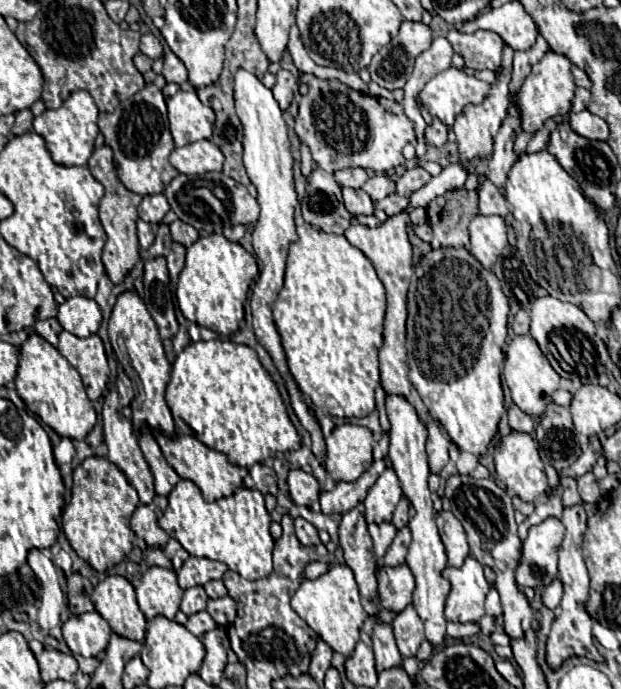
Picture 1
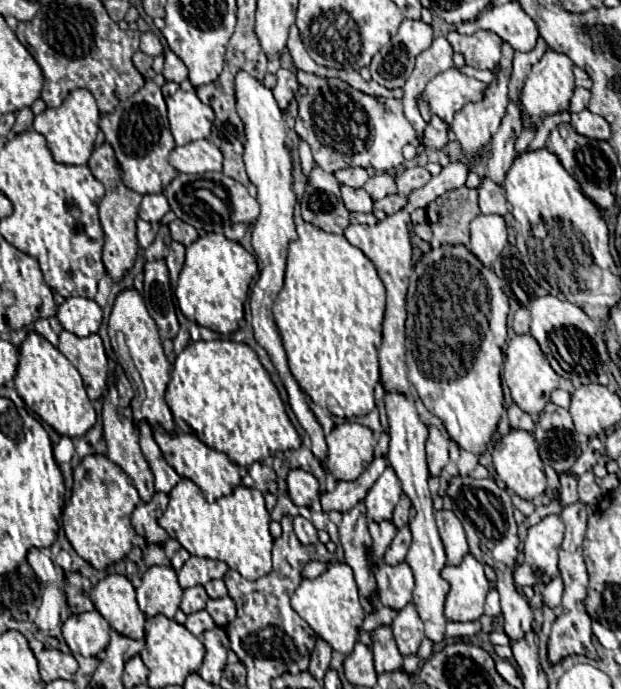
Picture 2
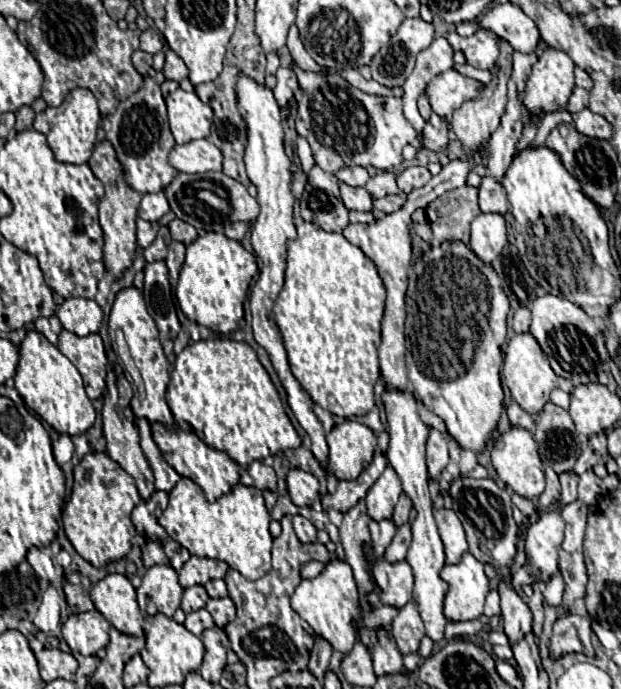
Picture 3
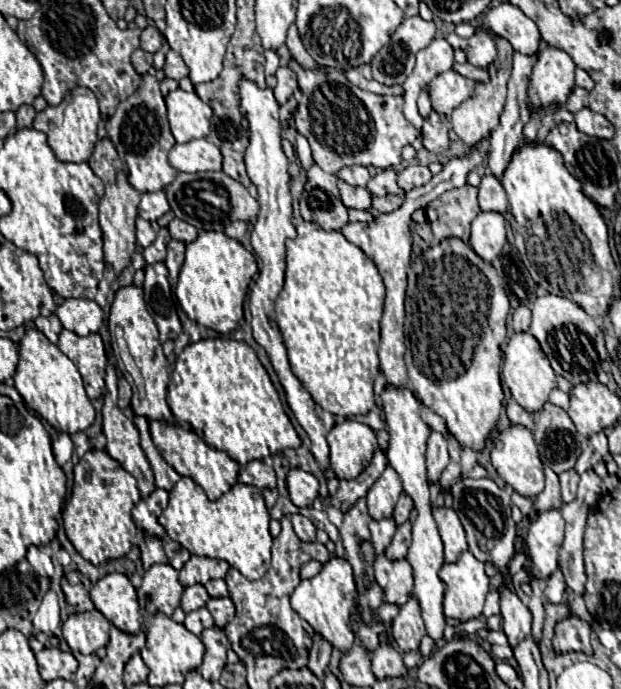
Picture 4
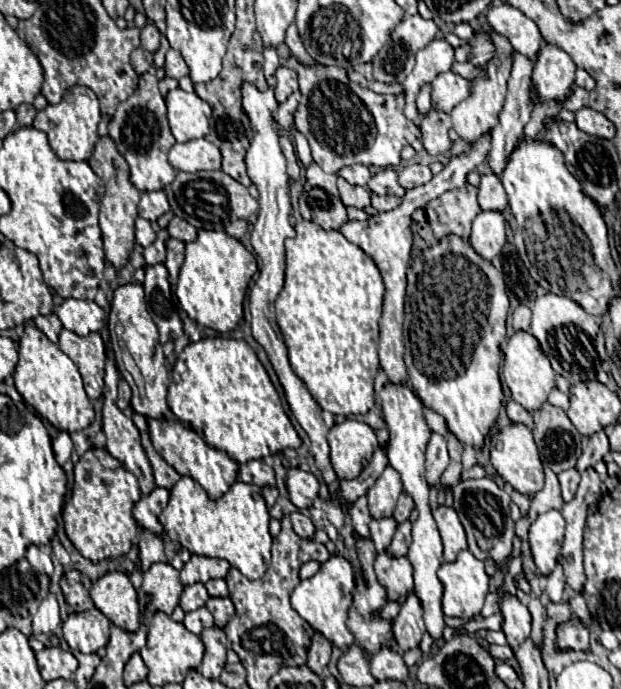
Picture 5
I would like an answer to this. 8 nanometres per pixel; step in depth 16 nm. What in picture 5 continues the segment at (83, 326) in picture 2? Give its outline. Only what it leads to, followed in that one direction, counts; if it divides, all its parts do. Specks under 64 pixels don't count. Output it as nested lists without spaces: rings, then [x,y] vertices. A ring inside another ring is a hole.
[[[66,298],[60,308],[56,308],[56,314],[66,330],[72,330],[80,336],[86,336],[90,332],[98,332],[104,326],[104,310],[92,302],[92,300],[76,300]]]

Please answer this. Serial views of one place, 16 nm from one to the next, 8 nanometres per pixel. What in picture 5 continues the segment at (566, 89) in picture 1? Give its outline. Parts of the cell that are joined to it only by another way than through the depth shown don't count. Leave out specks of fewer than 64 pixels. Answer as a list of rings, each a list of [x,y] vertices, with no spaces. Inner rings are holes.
[[[544,44],[532,72],[530,96],[532,102],[566,100],[570,86],[574,86],[574,60],[556,44]],[[538,94],[538,96],[534,96]]]

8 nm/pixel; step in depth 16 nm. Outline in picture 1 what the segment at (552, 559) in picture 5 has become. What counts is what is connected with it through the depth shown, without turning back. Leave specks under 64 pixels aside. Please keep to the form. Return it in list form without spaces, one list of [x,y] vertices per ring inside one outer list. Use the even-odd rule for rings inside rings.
[[[550,516],[548,520],[542,520],[540,524],[528,530],[528,538],[524,540],[524,558],[516,570],[516,584],[520,588],[548,586],[558,576],[558,548],[562,540],[564,540],[564,524],[556,516]]]

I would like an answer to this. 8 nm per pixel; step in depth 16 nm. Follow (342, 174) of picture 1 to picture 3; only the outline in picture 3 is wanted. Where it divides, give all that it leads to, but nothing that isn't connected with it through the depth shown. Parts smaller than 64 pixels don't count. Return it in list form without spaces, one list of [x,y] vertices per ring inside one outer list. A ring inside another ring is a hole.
[[[348,166],[348,168],[342,168],[336,172],[336,178],[350,184],[350,186],[364,186],[370,178],[368,170],[366,168],[360,168],[360,166]]]

